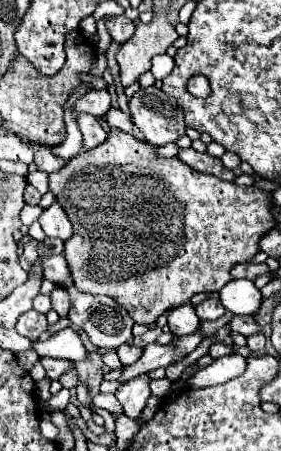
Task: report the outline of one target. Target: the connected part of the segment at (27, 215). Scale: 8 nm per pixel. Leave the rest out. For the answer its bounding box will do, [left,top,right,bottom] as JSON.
[21,205,43,225]

